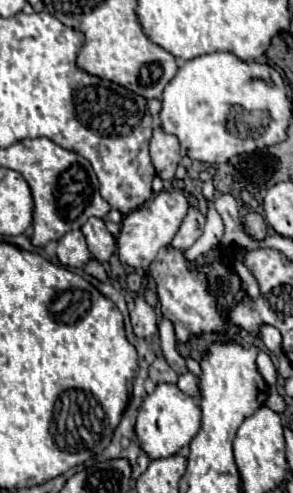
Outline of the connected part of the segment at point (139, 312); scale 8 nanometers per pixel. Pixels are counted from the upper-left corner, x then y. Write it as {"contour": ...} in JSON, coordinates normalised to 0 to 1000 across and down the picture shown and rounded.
{"contour":[[[485,600],[464,604],[464,621],[444,633],[444,649],[451,649],[451,669],[471,686],[519,686],[539,673],[539,649],[532,649],[532,633],[519,621],[498,617],[498,609]]]}

